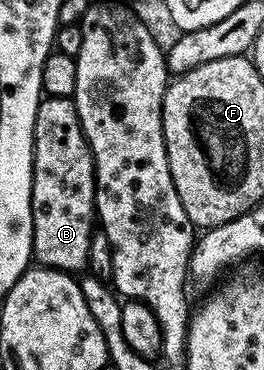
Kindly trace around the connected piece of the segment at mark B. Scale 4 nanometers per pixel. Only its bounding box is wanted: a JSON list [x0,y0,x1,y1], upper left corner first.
[32,96,97,274]

